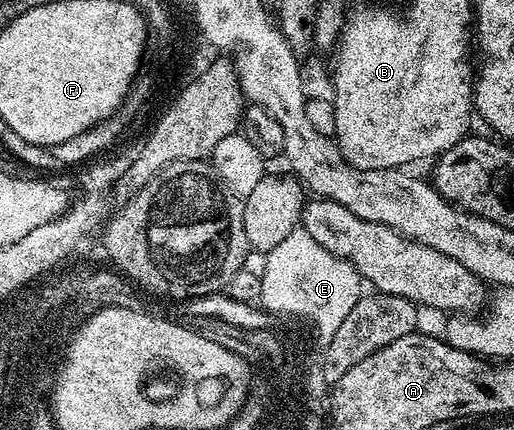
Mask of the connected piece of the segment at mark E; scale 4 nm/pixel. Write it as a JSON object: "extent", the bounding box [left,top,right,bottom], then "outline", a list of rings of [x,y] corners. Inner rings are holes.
{"extent":[259,227,363,332],"outline":[[[301,227],[266,252],[261,277],[259,301],[265,311],[314,323],[322,332],[336,331],[363,294],[363,280],[355,267],[329,253]]]}

